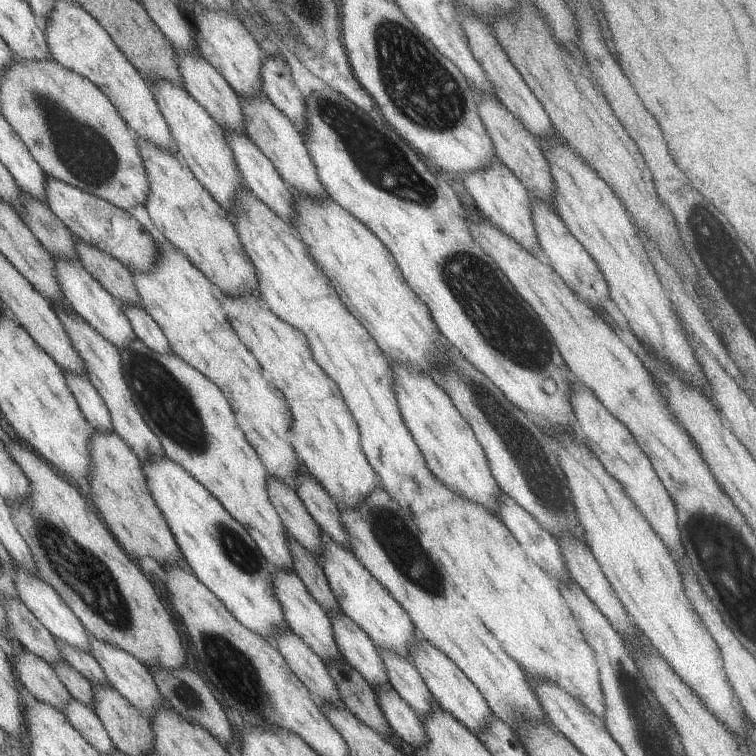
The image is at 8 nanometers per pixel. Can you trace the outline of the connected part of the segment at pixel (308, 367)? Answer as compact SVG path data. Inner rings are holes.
M242 293L240 296L222 294L221 307L226 313L228 322L239 336L242 344L256 357L264 372L270 376L273 386L282 391L288 403L291 415L289 434L292 446L299 464L304 466L327 491L335 498L340 509L353 509L357 502L377 485L374 472L362 450L361 436L358 425L352 416L351 410L344 402L338 385L320 368L314 360L306 336L291 324L278 318L268 307L264 306L259 296L252 293Z

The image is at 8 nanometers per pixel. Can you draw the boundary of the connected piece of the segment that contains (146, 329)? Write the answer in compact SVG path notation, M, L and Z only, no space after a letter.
M121 303L121 307L136 339L141 340L157 353L172 353L167 338L148 312L132 304Z

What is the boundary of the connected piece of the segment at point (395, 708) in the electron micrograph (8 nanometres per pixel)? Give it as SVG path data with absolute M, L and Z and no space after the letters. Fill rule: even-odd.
M390 686L373 688L379 707L384 713L392 734L405 740L413 748L425 743L425 732L421 718L411 706Z

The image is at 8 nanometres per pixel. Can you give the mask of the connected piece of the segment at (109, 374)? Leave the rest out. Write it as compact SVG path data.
M58 307L57 309L54 308L54 310L57 312L66 334L71 340L71 345L83 360L88 380L108 407L113 426L112 432L124 440L142 462L149 461L154 457L164 457L159 438L150 430L133 403L131 390L127 387L123 377L123 364L117 346L109 343L99 332L96 332L95 328L92 328L90 324L81 319L71 309Z

